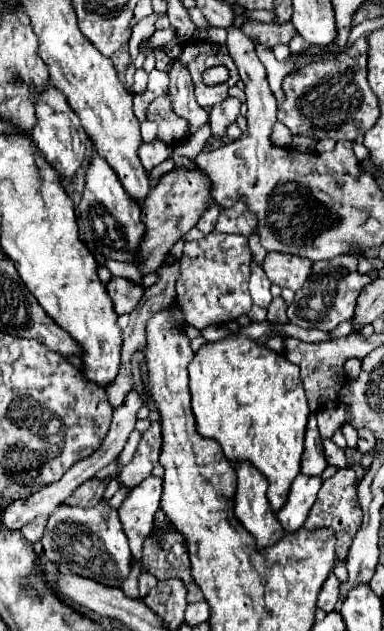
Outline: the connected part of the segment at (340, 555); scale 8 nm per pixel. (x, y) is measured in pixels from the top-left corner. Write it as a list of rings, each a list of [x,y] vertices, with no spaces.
[[[341,469],[337,471],[331,479],[327,479],[321,487],[321,491],[317,493],[317,503],[313,505],[307,521],[305,521],[305,529],[331,529],[337,537],[337,561],[345,561],[349,547],[351,547],[351,539],[357,533],[357,527],[361,527],[361,519],[363,519],[363,511],[357,499],[357,475],[355,471],[349,469]]]

